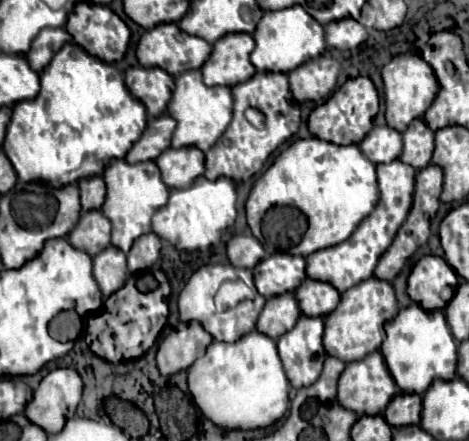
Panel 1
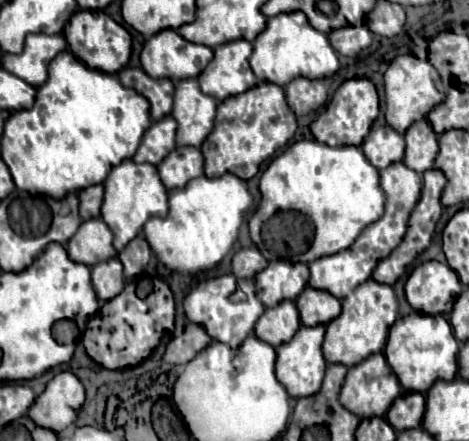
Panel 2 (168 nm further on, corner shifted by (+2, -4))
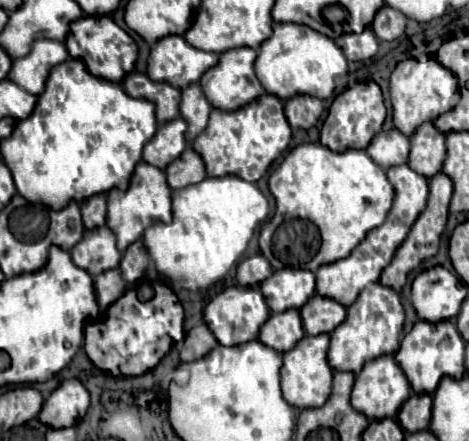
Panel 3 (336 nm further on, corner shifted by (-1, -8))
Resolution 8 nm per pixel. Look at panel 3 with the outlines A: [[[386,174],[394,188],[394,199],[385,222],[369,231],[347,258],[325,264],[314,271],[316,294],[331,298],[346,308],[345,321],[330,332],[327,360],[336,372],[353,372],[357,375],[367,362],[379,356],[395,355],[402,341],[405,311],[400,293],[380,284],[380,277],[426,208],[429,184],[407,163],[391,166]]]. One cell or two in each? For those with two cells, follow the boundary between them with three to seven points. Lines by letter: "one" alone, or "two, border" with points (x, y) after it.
A: two, border (379, 282), (371, 281), (346, 308)

